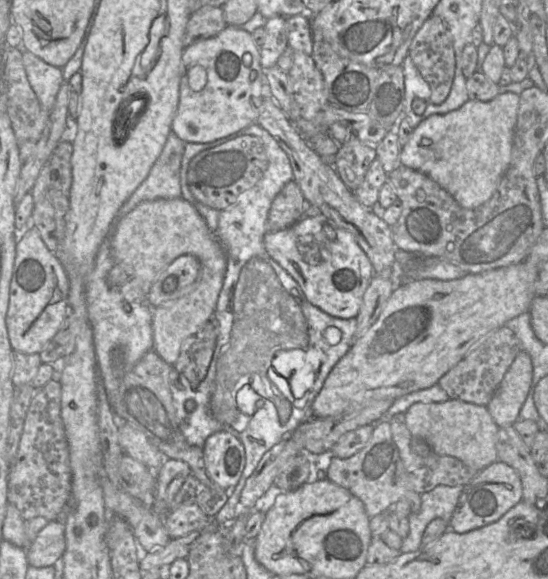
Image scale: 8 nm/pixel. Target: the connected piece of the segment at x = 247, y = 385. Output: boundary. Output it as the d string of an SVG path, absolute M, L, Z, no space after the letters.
M249 125L207 143L186 143L180 170L181 198L192 205L197 201L187 186L186 173L191 158L203 150L245 135L256 136L262 141L268 166L262 178L232 205L222 211L213 209L218 215L214 233L227 260L213 316L218 326L213 357L205 378L196 387L175 369L170 374L173 404L186 441L203 448L210 435L226 431L237 437L245 449L245 467L241 477L233 489L225 491L227 502L211 519L218 527L230 524L238 516L241 492L264 454L302 422L313 417L311 407L310 410L303 410L291 403L275 385L273 377L277 378L276 370L271 368L274 355L280 350L305 350L306 360L301 370L308 374L308 382L304 382L307 390L301 398L308 393L318 394L330 371L350 349L357 327L356 317L333 317L312 305L297 282L265 249L264 236L268 232L267 218L271 204L283 187L293 180L293 172L287 154L260 125Z

